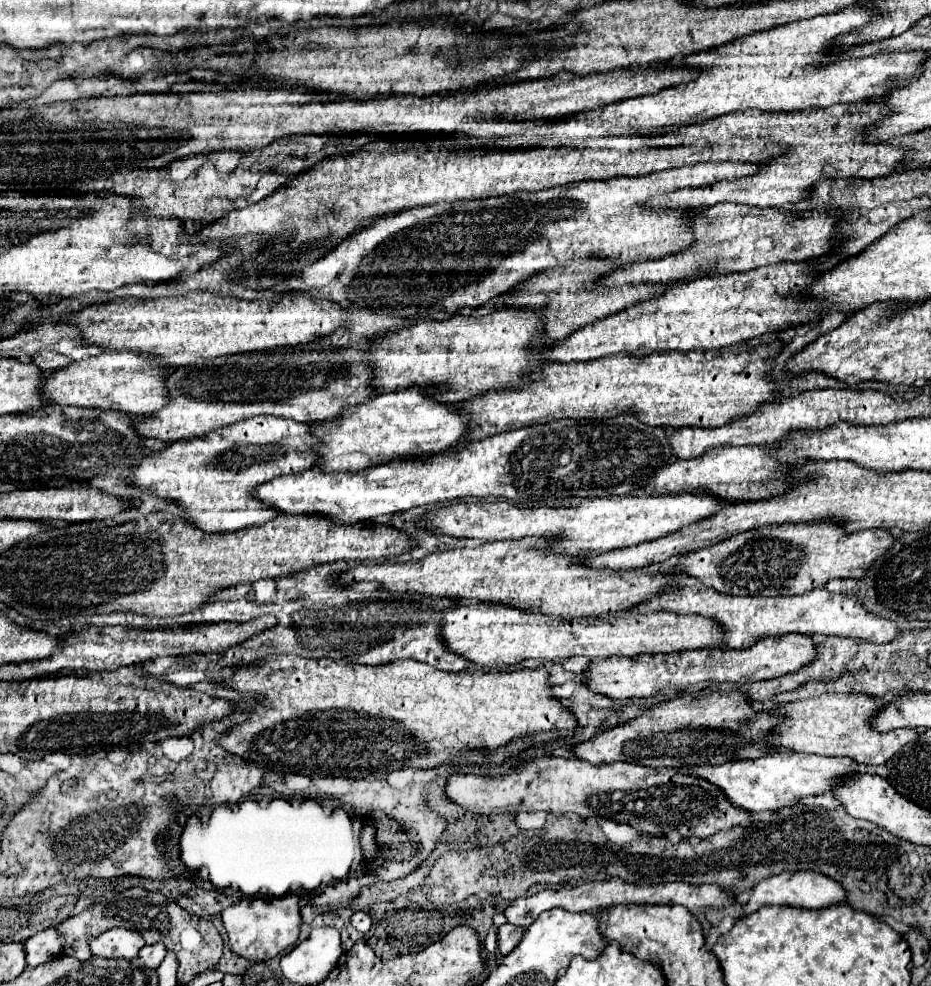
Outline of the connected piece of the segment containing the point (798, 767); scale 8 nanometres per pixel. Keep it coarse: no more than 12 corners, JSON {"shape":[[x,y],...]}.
{"shape":[[774,750],[689,765],[731,805],[777,811],[857,771],[845,757]]}

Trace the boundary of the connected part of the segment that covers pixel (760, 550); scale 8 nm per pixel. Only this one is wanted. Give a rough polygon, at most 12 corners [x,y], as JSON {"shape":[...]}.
{"shape":[[771,525],[679,557],[727,595],[857,579],[887,529]]}

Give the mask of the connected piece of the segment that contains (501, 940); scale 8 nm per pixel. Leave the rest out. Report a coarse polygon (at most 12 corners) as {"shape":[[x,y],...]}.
{"shape":[[509,923],[497,929],[497,947],[501,955],[521,941],[525,929]]}

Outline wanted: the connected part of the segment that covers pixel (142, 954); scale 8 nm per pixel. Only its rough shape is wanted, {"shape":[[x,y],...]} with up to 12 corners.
{"shape":[[161,943],[145,945],[139,963],[145,969],[157,969],[167,949]]}

